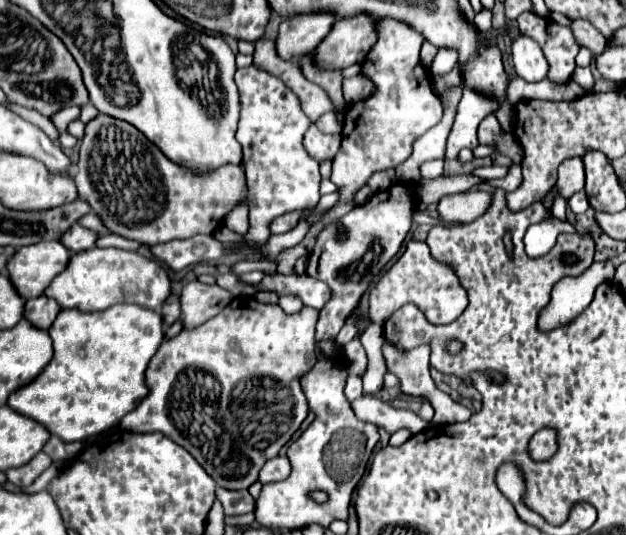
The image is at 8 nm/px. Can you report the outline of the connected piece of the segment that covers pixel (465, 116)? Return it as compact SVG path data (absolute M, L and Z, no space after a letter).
M465 88L463 98L457 106L453 128L447 138L447 150L443 160L453 160L461 148L473 150L479 144L477 126L487 114L493 114L493 102L487 102L487 98L481 98L471 88Z

